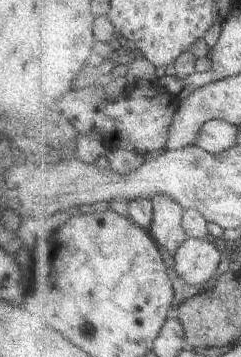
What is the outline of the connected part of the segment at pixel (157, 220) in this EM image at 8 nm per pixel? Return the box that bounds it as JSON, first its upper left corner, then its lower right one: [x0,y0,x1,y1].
[149,195,189,256]

